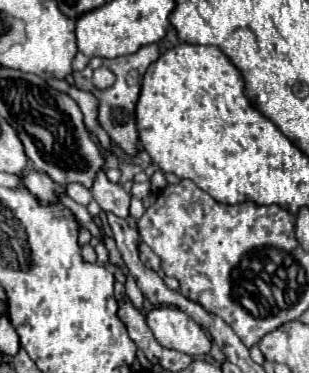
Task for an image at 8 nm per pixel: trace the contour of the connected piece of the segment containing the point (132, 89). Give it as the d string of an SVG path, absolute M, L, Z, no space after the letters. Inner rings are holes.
M152 43L152 45L144 45L140 47L136 53L132 55L124 55L124 57L116 57L116 59L100 59L94 57L86 69L82 71L74 71L72 79L74 79L74 87L92 93L98 99L98 123L100 127L110 135L110 139L130 157L136 157L140 151L140 135L138 135L138 127L136 127L136 103L140 97L140 89L142 89L142 77L146 73L146 69L150 67L150 63L154 63L160 57L160 45ZM98 67L108 67L114 75L116 75L116 83L110 89L96 89L92 85L92 71Z

